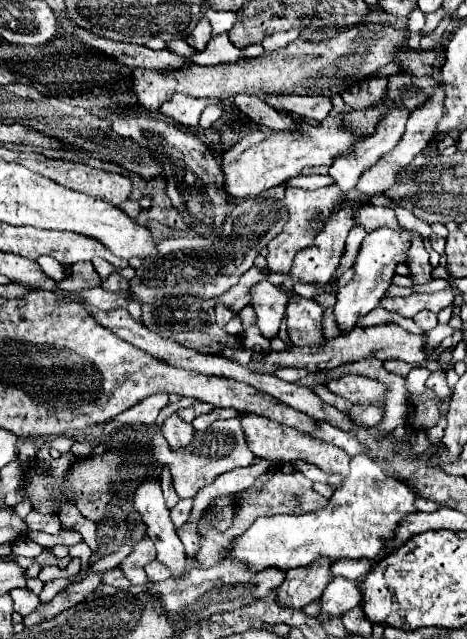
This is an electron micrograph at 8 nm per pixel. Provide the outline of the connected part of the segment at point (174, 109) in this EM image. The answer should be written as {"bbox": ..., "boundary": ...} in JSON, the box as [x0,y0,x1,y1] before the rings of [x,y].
{"bbox":[161,94,219,130],"boundary":[[[177,94],[177,96],[171,96],[171,100],[161,106],[161,112],[167,118],[171,118],[173,124],[191,130],[197,126],[203,108],[209,104],[219,104],[219,100],[199,100],[185,94]]]}

